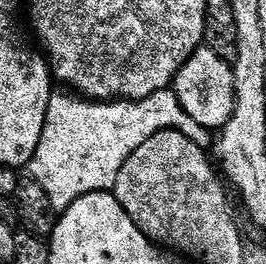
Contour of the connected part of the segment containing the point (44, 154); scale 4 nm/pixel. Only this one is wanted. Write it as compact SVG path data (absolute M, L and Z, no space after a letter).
M169 88L142 100L90 100L61 91L65 90L54 91L47 106L43 138L39 138L39 146L35 146L35 154L27 166L28 175L43 186L47 198L51 198L53 211L58 214L66 212L87 194L112 190L119 170L123 170L123 162L127 162L147 138L155 138L155 134L163 130L175 130L203 149L214 147L214 133L199 126L199 122L183 110L177 93Z

